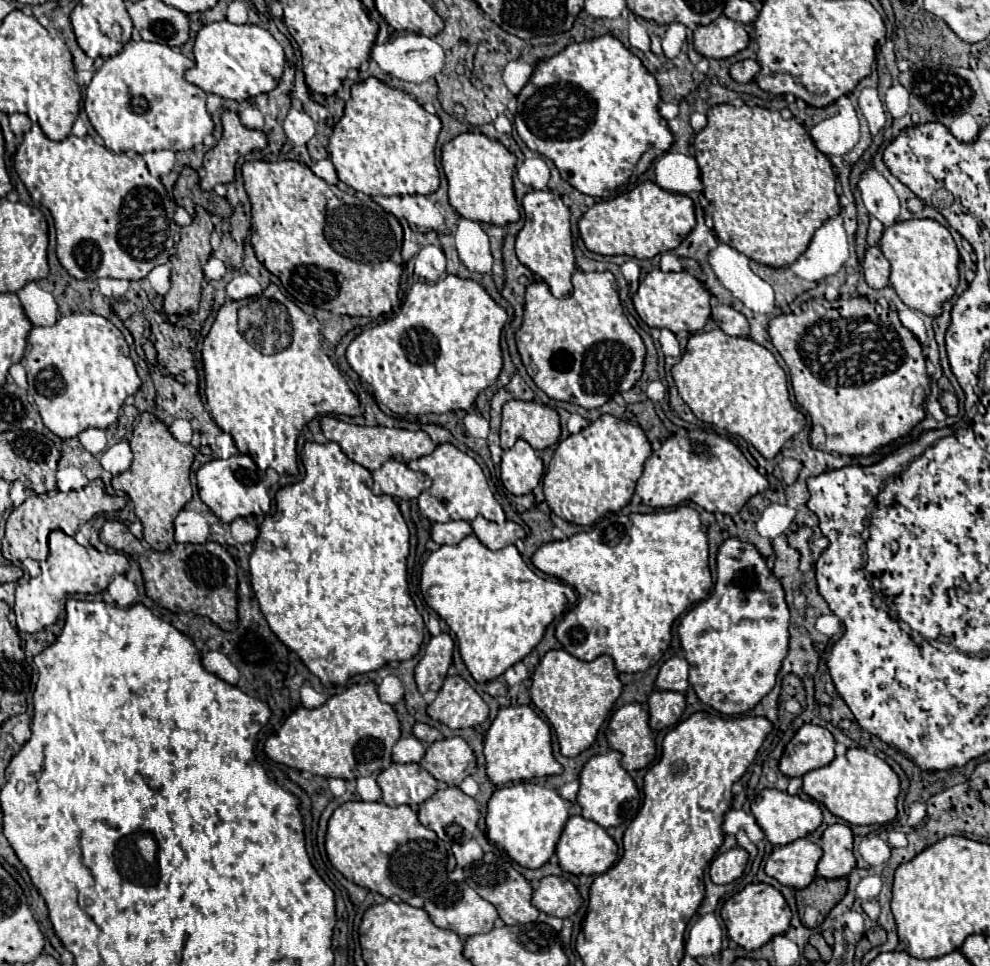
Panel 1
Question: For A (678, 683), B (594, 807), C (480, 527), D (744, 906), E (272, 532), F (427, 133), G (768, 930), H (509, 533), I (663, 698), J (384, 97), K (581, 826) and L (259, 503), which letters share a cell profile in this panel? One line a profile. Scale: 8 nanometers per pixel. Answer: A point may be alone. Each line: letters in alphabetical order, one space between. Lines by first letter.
A
B
C H
D G
E
F J
I
K
L

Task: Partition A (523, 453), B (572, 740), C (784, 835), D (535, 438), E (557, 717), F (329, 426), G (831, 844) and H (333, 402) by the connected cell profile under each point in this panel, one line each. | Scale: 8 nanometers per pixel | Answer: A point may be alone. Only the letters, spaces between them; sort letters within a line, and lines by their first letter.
A
B E
C
D
F
G
H

